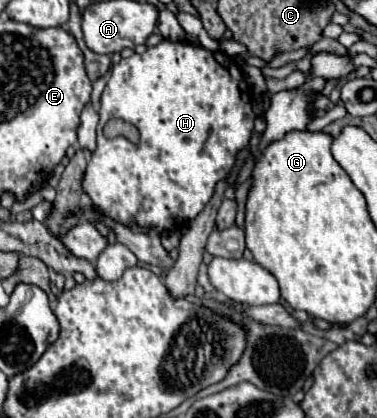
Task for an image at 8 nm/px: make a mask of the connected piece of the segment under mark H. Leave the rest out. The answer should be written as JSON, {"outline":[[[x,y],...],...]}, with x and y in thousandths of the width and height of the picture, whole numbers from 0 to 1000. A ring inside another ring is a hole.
{"outline":[[[432,96],[416,110],[390,115],[379,129],[326,139],[294,163],[294,187],[268,230],[257,359],[231,392],[220,455],[268,512],[321,536],[337,536],[353,522],[363,536],[395,541],[411,555],[464,550],[485,531],[517,526],[560,478],[576,435],[597,431],[618,407],[629,368],[655,354],[671,325],[671,292],[666,211],[613,134],[501,100]],[[294,282],[321,282],[363,301],[374,321],[369,349],[347,344],[332,325],[279,330],[273,301]]]}

